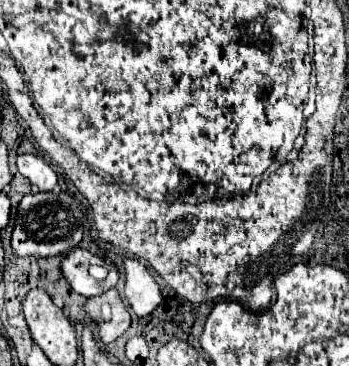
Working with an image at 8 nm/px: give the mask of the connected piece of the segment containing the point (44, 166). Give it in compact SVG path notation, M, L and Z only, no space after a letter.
M33 154L17 156L17 168L41 192L49 192L57 184L55 170L39 156L33 156Z

